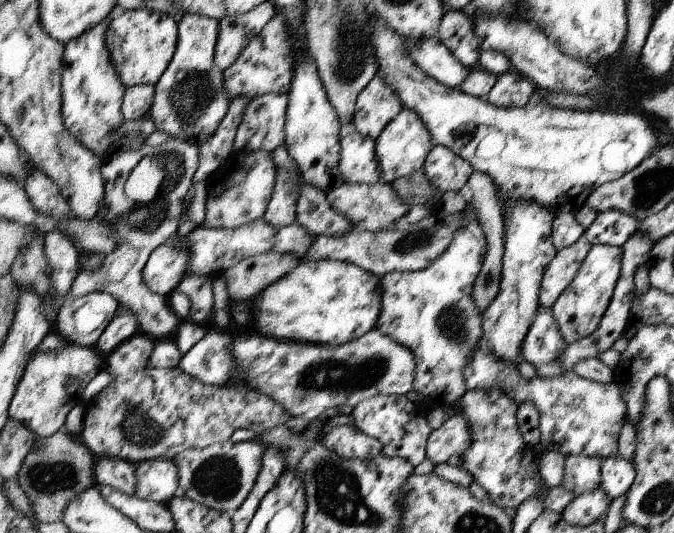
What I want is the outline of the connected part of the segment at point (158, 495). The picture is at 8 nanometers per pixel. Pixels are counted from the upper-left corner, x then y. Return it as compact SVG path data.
M168 459L145 460L137 464L138 490L134 497L165 503L180 492L180 472Z

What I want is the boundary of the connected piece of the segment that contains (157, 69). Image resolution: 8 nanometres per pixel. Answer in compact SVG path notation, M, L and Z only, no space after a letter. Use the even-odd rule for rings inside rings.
M118 10L111 16L108 47L114 68L126 89L160 82L176 54L179 26L173 17L151 10Z

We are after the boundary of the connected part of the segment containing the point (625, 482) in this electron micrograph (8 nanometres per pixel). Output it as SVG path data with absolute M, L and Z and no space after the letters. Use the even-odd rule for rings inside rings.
M617 454L600 460L600 486L610 498L615 499L624 496L630 490L636 478L636 469L633 462L624 460Z

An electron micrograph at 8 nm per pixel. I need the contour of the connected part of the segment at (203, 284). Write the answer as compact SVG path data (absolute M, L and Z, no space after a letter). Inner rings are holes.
M189 274L176 290L186 293L190 298L190 321L196 324L208 320L214 314L214 297L212 294L213 278L204 275Z

